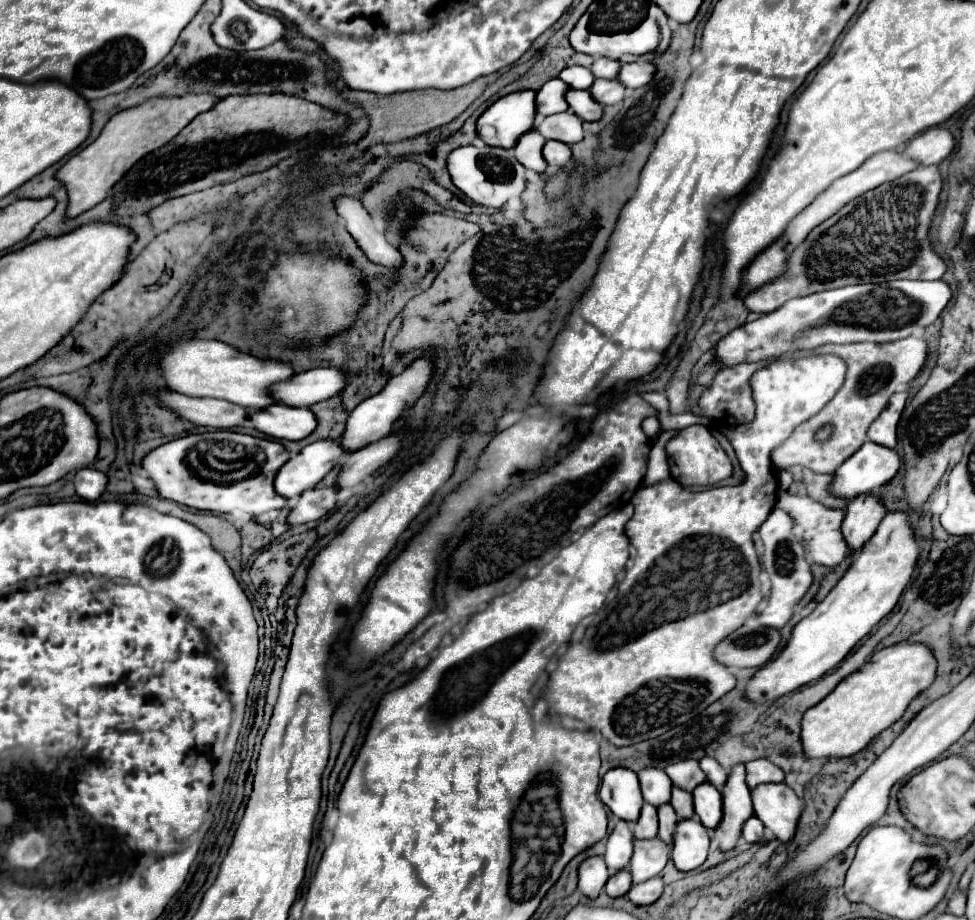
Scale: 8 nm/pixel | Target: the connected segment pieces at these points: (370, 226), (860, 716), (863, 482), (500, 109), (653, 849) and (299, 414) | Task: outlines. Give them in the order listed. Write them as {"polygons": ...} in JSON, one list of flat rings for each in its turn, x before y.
{"polygons":[[[338,196,334,204,336,204,336,212,346,220,348,232,356,238,356,242,372,262,390,268,396,268,396,264,400,264,400,252,386,242,382,232,374,228,374,222,368,210,362,206,360,198]],[[898,644,876,652,858,672,846,676,836,690,822,702,808,708,802,716,800,742,804,758,848,758,866,748,866,744,892,726,906,710,910,700,926,690,936,674,932,652,922,644]],[[866,442,856,454,852,454,834,474,832,490,836,496,854,498,874,488,884,486,900,468,900,456,896,450]],[[512,92,498,98,480,114,476,130,486,144,512,148,520,134,528,132,534,126,534,114,534,92]],[[660,838,650,840,634,840,634,854,628,864,632,874,632,882,644,882,662,872,670,858,670,846,666,846]],[[272,404,262,410,248,410,248,422,262,434,280,440,302,440,314,428,316,420,308,408]]]}

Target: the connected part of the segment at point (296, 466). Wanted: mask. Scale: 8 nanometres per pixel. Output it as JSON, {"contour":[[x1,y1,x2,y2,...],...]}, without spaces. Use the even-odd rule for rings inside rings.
{"contour":[[334,440,308,444,278,470,274,490,288,500,300,496,304,490,314,488,332,470,342,454,344,450]]}

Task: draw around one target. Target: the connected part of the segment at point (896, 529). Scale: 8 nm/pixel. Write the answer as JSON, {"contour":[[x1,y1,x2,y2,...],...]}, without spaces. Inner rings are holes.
{"contour":[[908,510,888,512,874,536,862,546,858,558,852,562,842,580,810,616,796,624,786,648,754,674,748,682,746,696,756,702,774,702,776,698,794,692,832,670,862,638,872,632,884,616,894,610,912,578,918,556,920,544,908,518]]}

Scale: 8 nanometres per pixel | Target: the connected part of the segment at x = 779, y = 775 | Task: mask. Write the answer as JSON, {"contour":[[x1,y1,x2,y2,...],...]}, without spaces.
{"contour":[[758,758,746,764,746,784,748,788,754,788,756,784,764,784,764,782,782,782,784,780,784,772,780,768,776,768,770,760]]}

